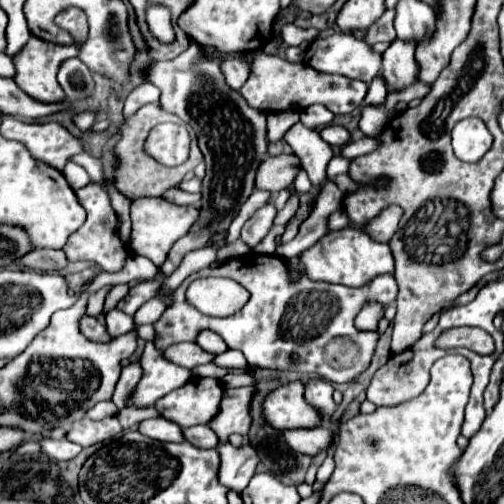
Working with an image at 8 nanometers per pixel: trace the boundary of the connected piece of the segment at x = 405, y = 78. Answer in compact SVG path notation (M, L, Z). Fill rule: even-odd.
M396 38L382 55L381 76L396 90L406 88L416 80L418 66L414 60L414 50L416 50L414 40L398 40Z

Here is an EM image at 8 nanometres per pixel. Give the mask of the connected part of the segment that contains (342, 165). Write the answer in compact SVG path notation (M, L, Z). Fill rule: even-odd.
M334 156L334 160L330 160L330 164L328 164L328 168L326 168L328 178L334 180L334 176L338 176L338 172L346 172L346 170L348 170L348 162L350 162L350 160L346 160L346 158L342 158L342 156Z

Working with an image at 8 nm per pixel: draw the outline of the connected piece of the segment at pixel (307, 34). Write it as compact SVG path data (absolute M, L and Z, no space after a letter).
M286 24L286 26L282 28L282 40L284 40L288 46L300 46L300 42L312 40L312 38L316 38L316 36L318 36L318 30L316 30L316 28L304 30L304 28L298 28L298 26L294 26L294 24Z

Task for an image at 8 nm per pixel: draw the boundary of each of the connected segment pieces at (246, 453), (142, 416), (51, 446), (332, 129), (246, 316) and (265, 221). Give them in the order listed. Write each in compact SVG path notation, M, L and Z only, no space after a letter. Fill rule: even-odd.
M230 442L218 448L220 452L220 468L218 468L218 482L234 492L242 492L250 478L254 476L258 454L256 450L244 442L242 448L234 448Z
M151 406L150 408L125 408L117 413L118 418L123 429L136 428L140 422L148 418L148 410L152 409L152 418L160 416L160 413Z
M42 438L38 444L40 444L42 454L46 454L46 456L52 458L52 460L70 460L70 458L74 458L74 456L82 450L82 446L72 444L72 442L68 442L68 440Z
M324 126L320 130L320 136L322 136L322 140L326 140L332 146L344 146L350 138L348 130L342 128L342 126Z
M250 252L246 256L232 258L216 268L204 268L194 276L188 276L172 292L174 304L170 304L160 316L160 320L152 324L156 332L154 346L158 350L166 350L168 346L178 342L194 342L198 338L198 332L202 330L212 330L222 336L228 348L240 350L246 356L248 366L292 370L292 372L314 372L334 384L342 384L354 380L360 372L368 368L378 340L376 332L360 332L354 328L354 316L358 314L360 306L368 300L388 304L394 302L396 296L398 296L398 284L394 280L394 274L376 276L368 286L362 288L314 282L306 278L304 272L298 282L290 282L286 260L278 256L264 256L264 254ZM206 276L228 276L236 280L250 292L250 300L240 312L226 318L212 318L200 314L186 302L184 292L190 286L190 282L194 282L194 278L206 278ZM332 338L348 338L358 346L358 354L354 356L352 366L334 368L326 362L326 344ZM292 352L298 354L298 362L290 362Z
M268 200L268 202L266 202L262 208L258 208L258 210L248 218L248 222L242 226L242 236L240 236L240 238L242 238L250 248L254 248L254 246L268 234L274 218L276 218L276 206L274 206L272 200Z

